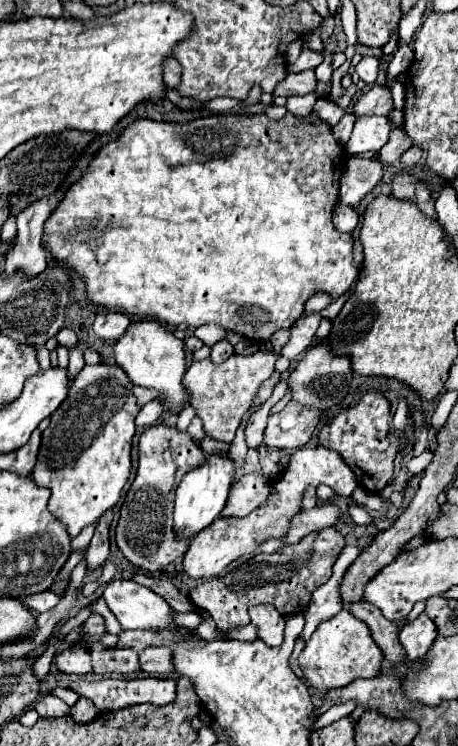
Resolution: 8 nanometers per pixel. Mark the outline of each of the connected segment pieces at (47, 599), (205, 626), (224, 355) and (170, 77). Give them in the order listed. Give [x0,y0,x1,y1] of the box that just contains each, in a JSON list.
[[22,591,60,613],[194,617,218,639],[210,341,234,363],[164,59,182,89]]

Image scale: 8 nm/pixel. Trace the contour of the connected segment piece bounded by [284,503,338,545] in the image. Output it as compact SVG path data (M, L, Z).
M320 503L314 509L300 511L292 519L292 525L290 525L288 535L284 537L284 541L288 545L294 545L302 537L306 537L306 535L310 535L314 531L322 531L328 525L334 525L336 521L338 521L338 507L334 503Z

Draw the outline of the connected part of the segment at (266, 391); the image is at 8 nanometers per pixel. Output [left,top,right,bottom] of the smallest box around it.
[254,373,280,405]

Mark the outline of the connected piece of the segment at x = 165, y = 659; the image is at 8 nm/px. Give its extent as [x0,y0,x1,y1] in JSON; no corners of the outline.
[140,649,174,675]

